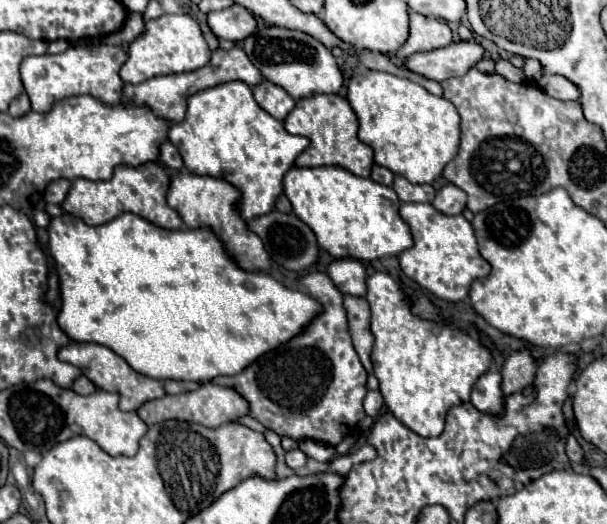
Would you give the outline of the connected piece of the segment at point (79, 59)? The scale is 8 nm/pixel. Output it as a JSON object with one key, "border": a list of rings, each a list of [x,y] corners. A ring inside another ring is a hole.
{"border":[[[103,43],[87,46],[73,45],[60,55],[46,53],[38,57],[26,57],[22,61],[20,73],[32,109],[38,113],[48,113],[56,101],[74,95],[92,95],[96,99],[102,99],[108,105],[114,105],[122,101],[124,81],[120,79],[118,71],[126,59],[128,57],[122,51],[122,47],[110,47]]]}

